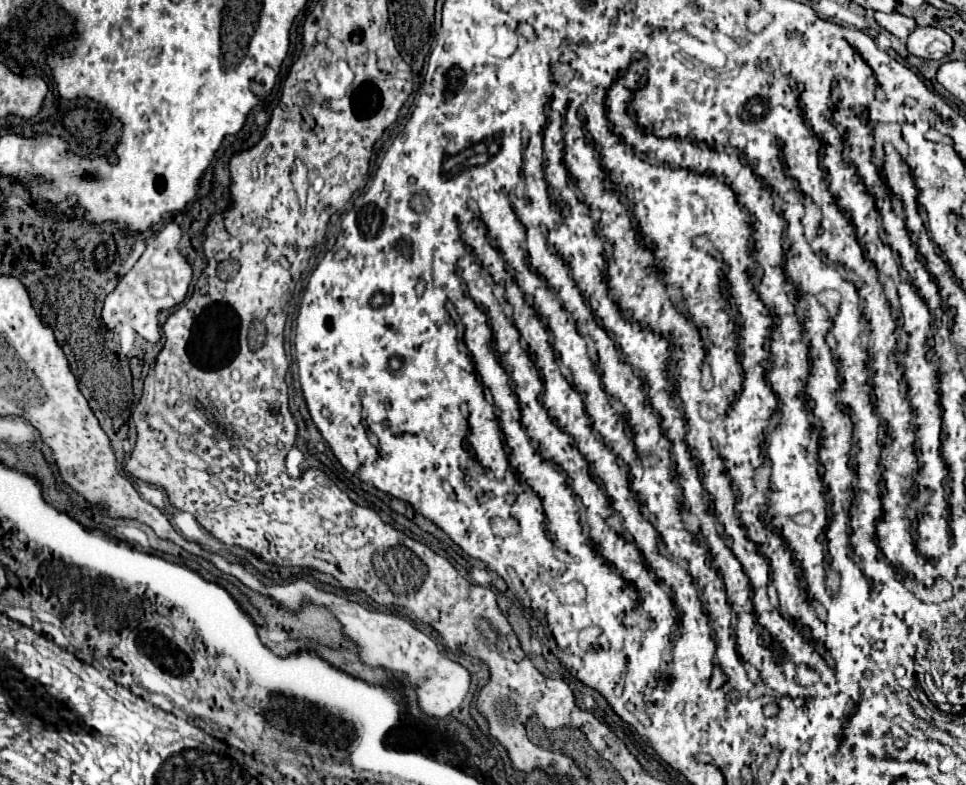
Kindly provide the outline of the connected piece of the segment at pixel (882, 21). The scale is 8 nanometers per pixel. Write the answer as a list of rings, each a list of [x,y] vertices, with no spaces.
[[[873,12],[873,18],[875,18],[875,22],[881,28],[885,28],[887,32],[891,32],[899,40],[905,40],[907,34],[911,34],[911,30],[915,30],[915,26],[917,26],[915,22],[911,22],[911,18],[907,18],[903,14],[897,14],[897,12],[891,12],[891,14]]]

